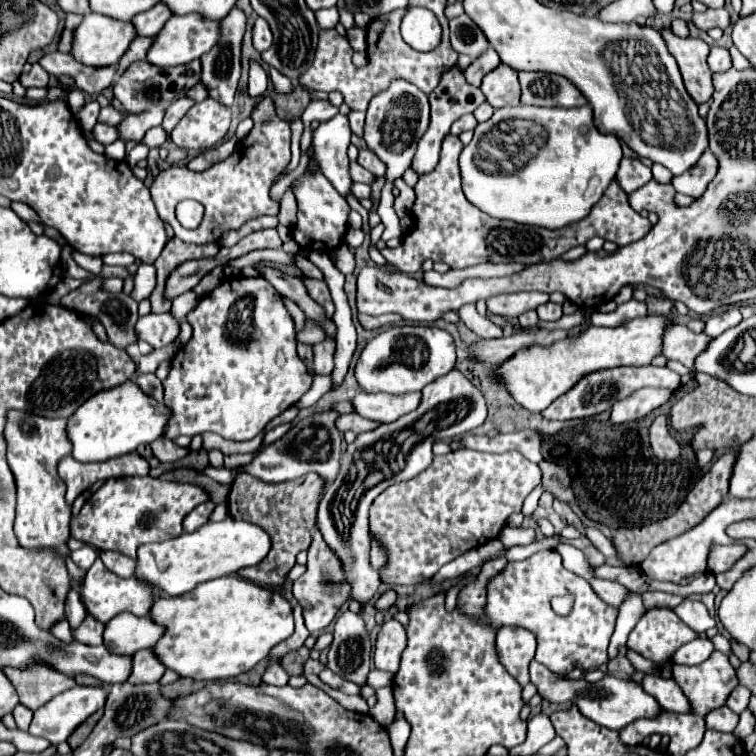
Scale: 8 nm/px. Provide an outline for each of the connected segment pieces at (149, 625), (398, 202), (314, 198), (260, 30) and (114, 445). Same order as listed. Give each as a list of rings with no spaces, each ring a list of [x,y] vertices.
[[[119,613],[107,621],[103,631],[103,645],[111,653],[133,655],[139,649],[155,645],[163,635],[163,629],[155,625],[149,617],[135,617],[131,613]]]
[[[397,179],[395,185],[399,185],[401,195],[395,198],[394,209],[398,217],[403,219],[403,217],[407,217],[407,209],[411,209],[411,205],[415,201],[415,193],[413,193],[413,189],[403,179]]]
[[[309,169],[291,183],[291,189],[295,193],[299,211],[297,211],[297,225],[293,231],[293,237],[299,245],[309,247],[309,249],[319,249],[319,251],[329,251],[335,249],[347,231],[347,215],[349,215],[349,205],[343,195],[323,177],[323,173],[317,169],[311,173]]]
[[[259,17],[259,19],[255,21],[255,27],[253,27],[253,45],[255,45],[255,49],[257,49],[259,53],[263,53],[265,49],[271,47],[271,41],[273,41],[273,37],[271,37],[269,25],[267,25],[267,21],[263,21],[263,19]]]
[[[125,381],[119,387],[111,387],[95,393],[87,399],[67,421],[67,437],[73,445],[71,457],[77,461],[107,461],[135,451],[143,443],[155,441],[163,433],[169,409],[145,395],[135,381]]]

